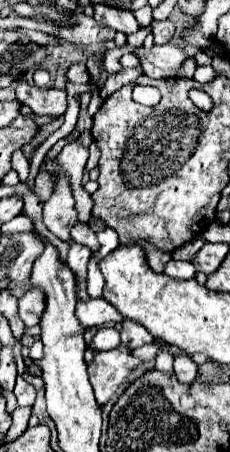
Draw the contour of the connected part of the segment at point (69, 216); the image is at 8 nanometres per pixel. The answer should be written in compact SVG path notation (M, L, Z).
M46 159L40 165L42 171L54 175L54 191L52 197L44 203L44 225L60 239L70 239L70 229L76 223L76 209L74 209L74 195L70 189L68 175L60 169L56 159Z

